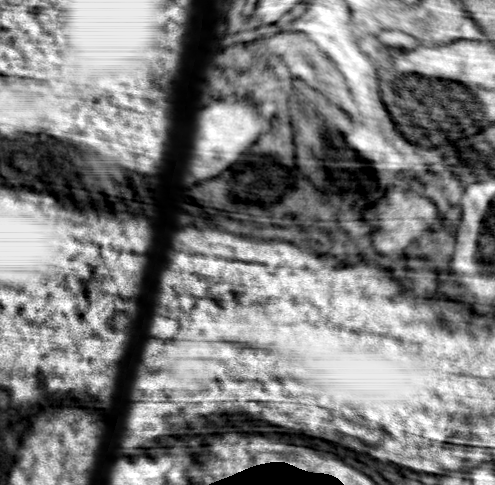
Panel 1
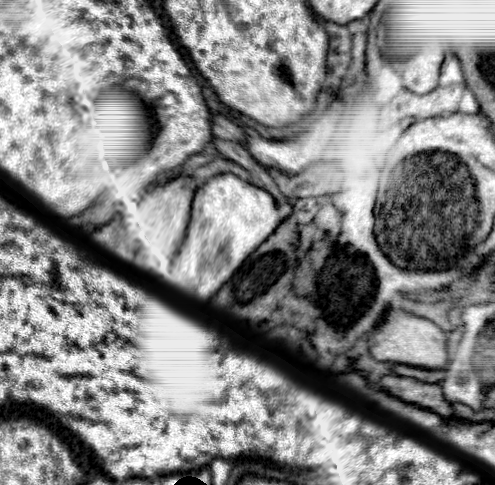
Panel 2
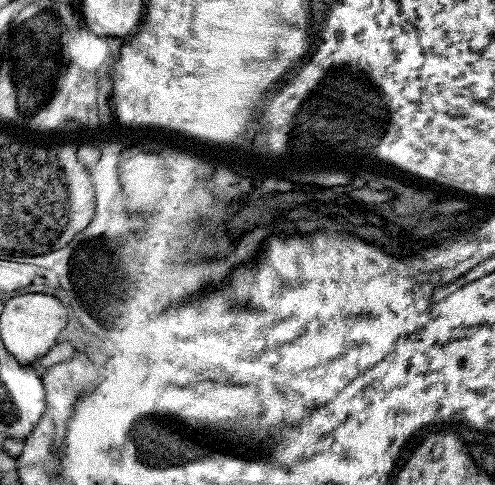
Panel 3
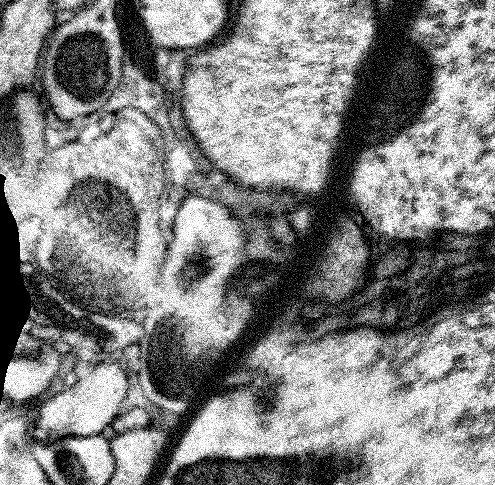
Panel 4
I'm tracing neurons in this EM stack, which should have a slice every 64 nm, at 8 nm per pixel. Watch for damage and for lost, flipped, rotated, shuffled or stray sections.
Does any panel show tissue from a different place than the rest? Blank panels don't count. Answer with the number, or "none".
none

